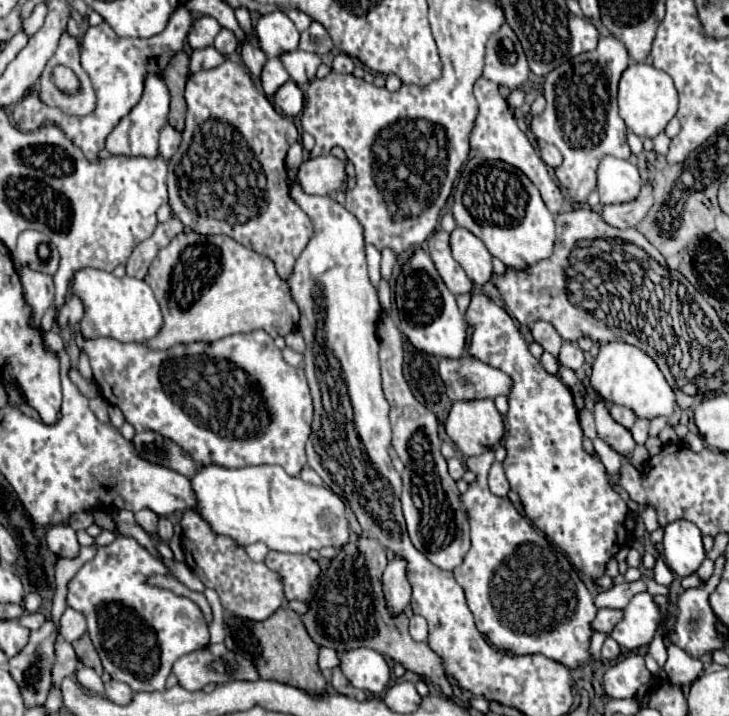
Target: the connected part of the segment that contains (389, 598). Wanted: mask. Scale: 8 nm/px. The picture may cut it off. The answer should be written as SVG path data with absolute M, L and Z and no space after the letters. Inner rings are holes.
M394 557L394 561L388 563L382 575L382 587L390 615L392 617L400 615L404 607L410 603L410 595L412 595L412 587L406 579L406 563L402 563L402 559Z

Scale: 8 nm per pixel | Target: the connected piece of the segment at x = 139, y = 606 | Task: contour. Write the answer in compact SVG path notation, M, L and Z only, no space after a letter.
M118 535L112 545L98 547L98 555L78 569L78 573L68 583L68 595L66 595L68 607L80 611L86 617L88 633L100 655L104 671L108 671L114 681L128 683L136 693L164 691L166 677L172 673L174 661L196 649L204 649L210 639L208 625L202 617L200 607L186 597L174 595L172 591L150 587L146 583L146 577L150 573L166 575L168 569L162 565L162 561L158 561L144 547L140 547L132 537Z

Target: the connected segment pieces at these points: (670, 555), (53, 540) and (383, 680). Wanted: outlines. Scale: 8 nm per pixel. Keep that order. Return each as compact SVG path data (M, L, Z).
M678 519L664 527L664 561L670 571L680 577L692 575L702 565L704 557L702 533L694 523Z
M54 525L46 533L48 549L56 557L74 559L80 553L80 543L76 539L76 531L70 525Z
M368 647L340 653L340 667L354 687L374 695L380 695L390 679L390 667L384 657Z

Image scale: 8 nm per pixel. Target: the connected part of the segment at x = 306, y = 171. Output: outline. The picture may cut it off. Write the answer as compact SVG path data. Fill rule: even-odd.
M334 155L308 159L298 171L300 185L310 195L330 195L344 185L346 163Z

